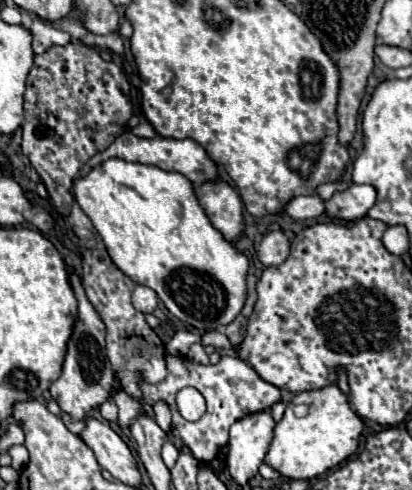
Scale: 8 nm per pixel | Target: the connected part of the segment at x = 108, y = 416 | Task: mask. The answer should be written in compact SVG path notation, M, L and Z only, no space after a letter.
M106 400L106 402L100 406L100 414L102 414L104 420L108 420L108 422L116 422L118 406L114 404L114 400Z

